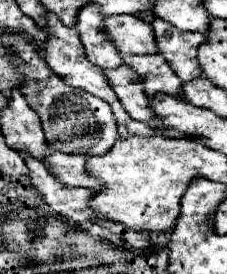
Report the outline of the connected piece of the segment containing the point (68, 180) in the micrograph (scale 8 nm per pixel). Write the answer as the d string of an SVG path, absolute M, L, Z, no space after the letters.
M51 151L51 155L47 155L47 159L43 161L49 171L53 171L53 175L63 181L69 187L87 187L87 189L99 189L103 185L103 181L91 177L85 171L85 159L81 155L65 155L59 151Z

